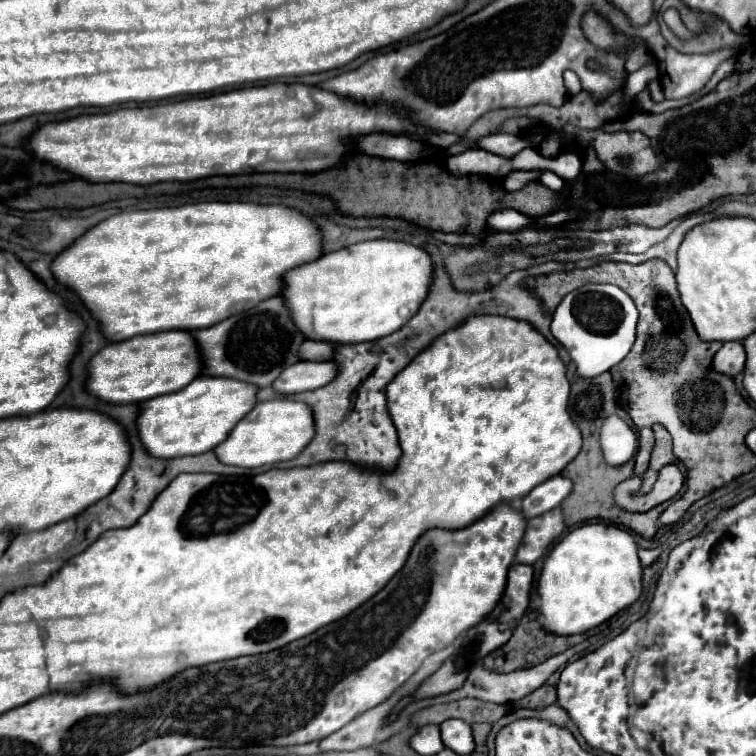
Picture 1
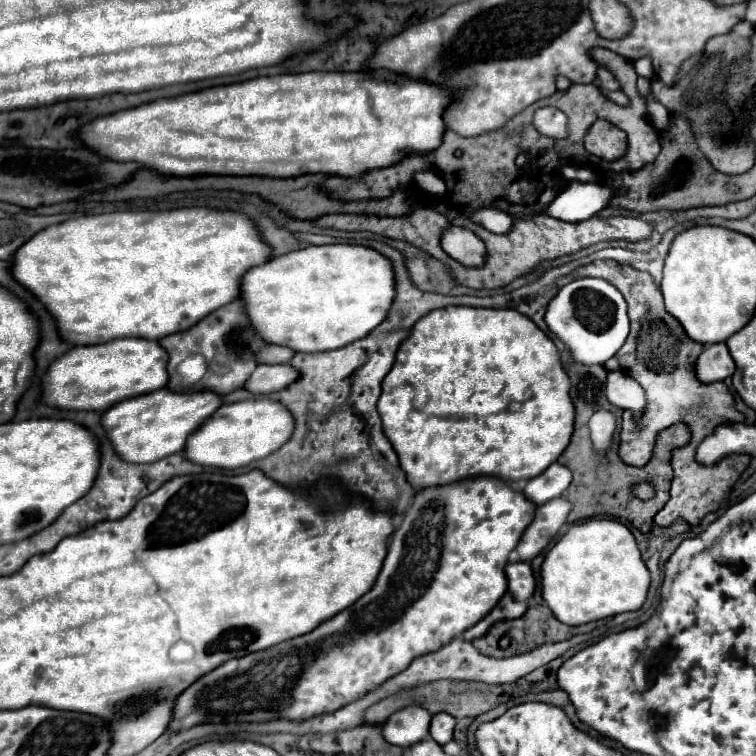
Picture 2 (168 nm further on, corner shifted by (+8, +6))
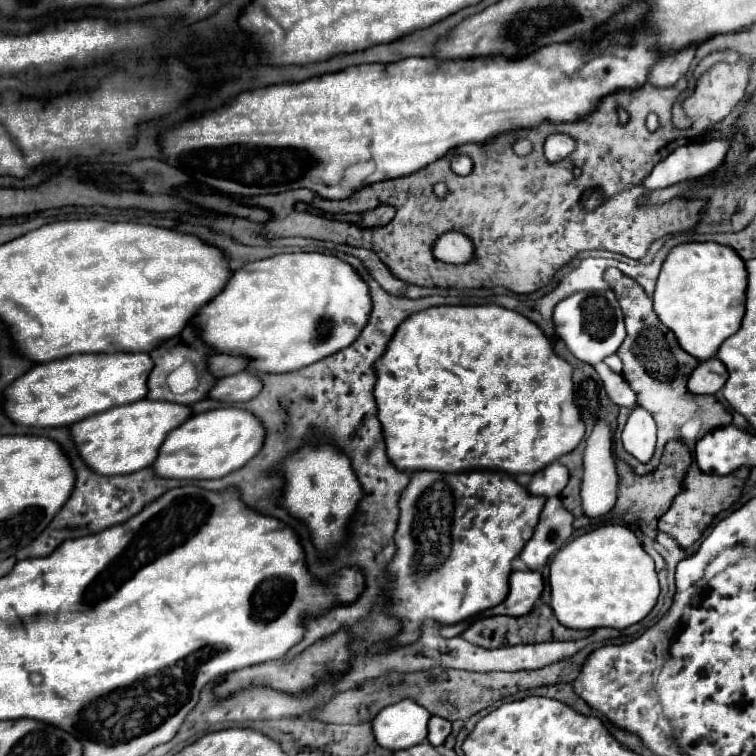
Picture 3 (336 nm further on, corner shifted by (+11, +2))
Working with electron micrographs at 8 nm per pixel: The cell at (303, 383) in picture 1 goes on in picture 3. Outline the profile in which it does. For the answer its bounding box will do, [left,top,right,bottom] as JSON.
[207,371,261,403]

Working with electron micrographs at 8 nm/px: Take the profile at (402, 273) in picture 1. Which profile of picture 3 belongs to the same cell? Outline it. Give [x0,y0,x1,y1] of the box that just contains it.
[189,253,369,373]

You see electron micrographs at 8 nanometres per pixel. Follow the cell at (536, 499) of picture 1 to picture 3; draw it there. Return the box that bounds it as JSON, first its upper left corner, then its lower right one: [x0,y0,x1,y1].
[527,461,569,497]

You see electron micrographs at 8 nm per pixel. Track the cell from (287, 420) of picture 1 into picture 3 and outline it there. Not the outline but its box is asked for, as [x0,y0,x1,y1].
[151,407,261,479]

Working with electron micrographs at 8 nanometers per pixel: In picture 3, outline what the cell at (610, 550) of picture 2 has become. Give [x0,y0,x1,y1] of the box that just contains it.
[549,525,661,629]

